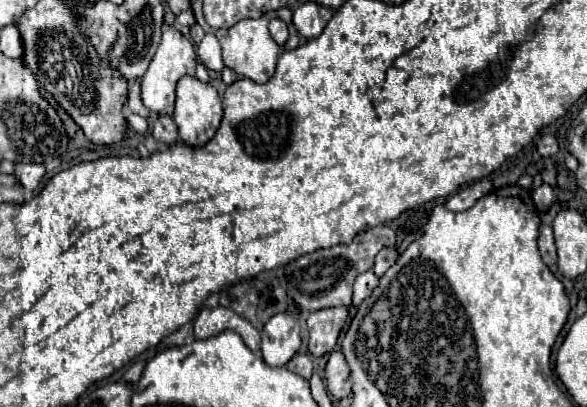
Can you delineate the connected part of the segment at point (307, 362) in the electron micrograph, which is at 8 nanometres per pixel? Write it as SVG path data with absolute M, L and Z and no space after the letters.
M294 355L286 367L304 379L312 377L312 359L308 355Z

